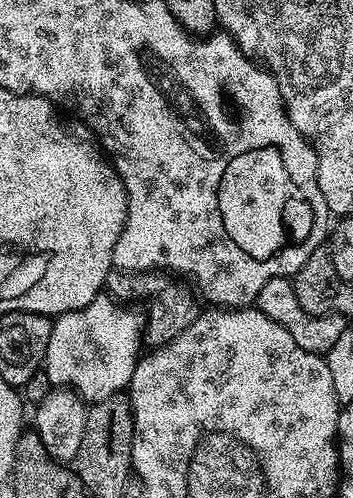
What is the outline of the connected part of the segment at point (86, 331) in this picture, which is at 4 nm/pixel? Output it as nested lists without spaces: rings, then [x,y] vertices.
[[[100,296],[85,304],[85,308],[58,315],[51,323],[49,348],[43,361],[52,387],[70,388],[87,404],[100,402],[109,396],[126,391],[131,385],[135,365],[141,357],[139,345],[142,347],[145,342],[144,315],[134,314],[131,310],[134,309],[116,302],[110,296]]]

